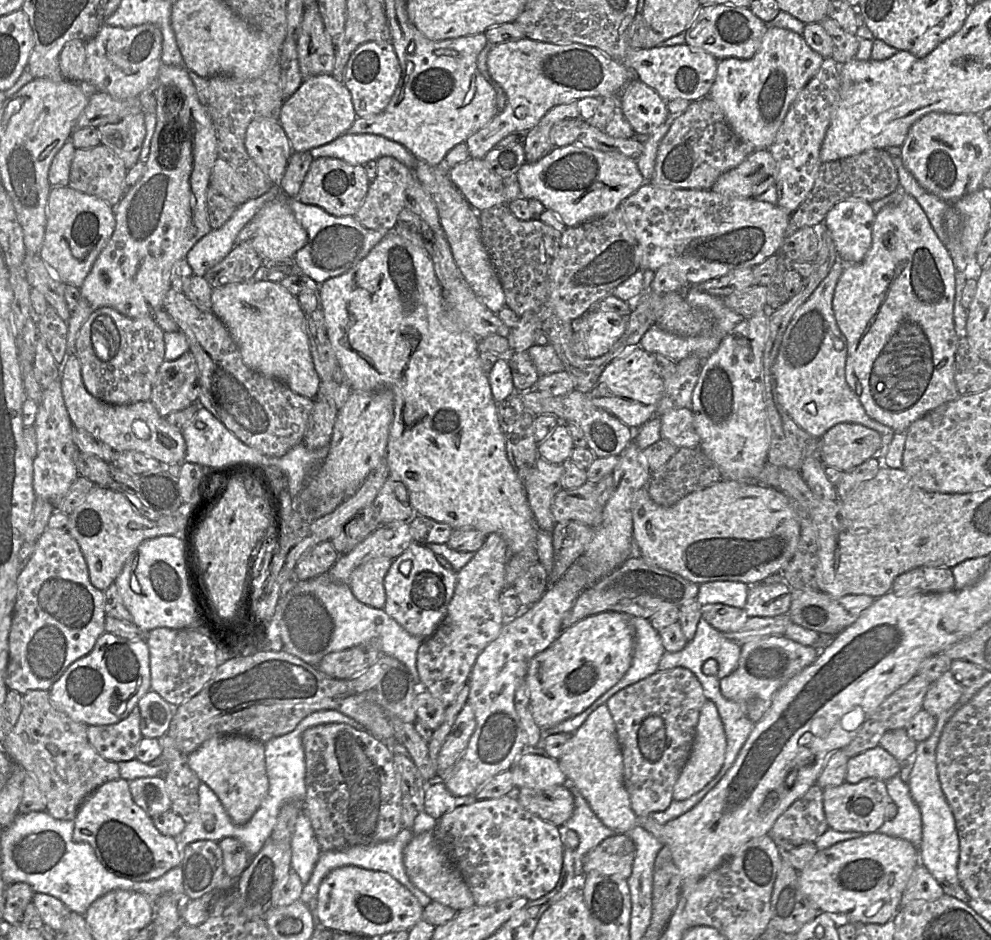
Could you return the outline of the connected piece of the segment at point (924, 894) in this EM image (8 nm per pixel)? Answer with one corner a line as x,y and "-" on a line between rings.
919,864
909,878
901,899
901,906
913,900
934,901
944,894
932,874

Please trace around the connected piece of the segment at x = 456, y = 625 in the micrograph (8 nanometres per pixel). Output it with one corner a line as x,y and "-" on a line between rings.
501,535
486,536
473,558
456,572
456,586
446,614
435,632
418,648
416,665
420,681
446,708
469,681
479,654
498,637
505,623
500,599
506,588
506,551
507,543

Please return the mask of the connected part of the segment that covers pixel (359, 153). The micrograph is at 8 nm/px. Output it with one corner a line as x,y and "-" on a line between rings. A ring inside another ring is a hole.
346,133
326,145
310,150
313,159
336,158
351,166
392,157
413,172
417,159
401,144
374,134

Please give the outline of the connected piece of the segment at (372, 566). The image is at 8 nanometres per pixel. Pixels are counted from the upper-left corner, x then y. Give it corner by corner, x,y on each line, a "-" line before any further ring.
386,557
369,560
353,570
349,586
355,598
375,609
383,609
386,602
384,577
393,560

